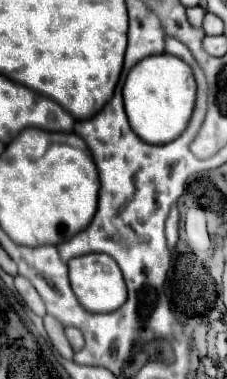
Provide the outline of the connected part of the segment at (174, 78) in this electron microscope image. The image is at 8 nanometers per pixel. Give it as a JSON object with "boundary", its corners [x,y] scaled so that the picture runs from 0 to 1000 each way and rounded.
{"boundary":[[[665,145],[612,161],[559,198],[542,230],[551,298],[577,340],[656,383],[727,383],[771,372],[833,325],[859,277],[859,208],[841,182],[762,145]]]}

